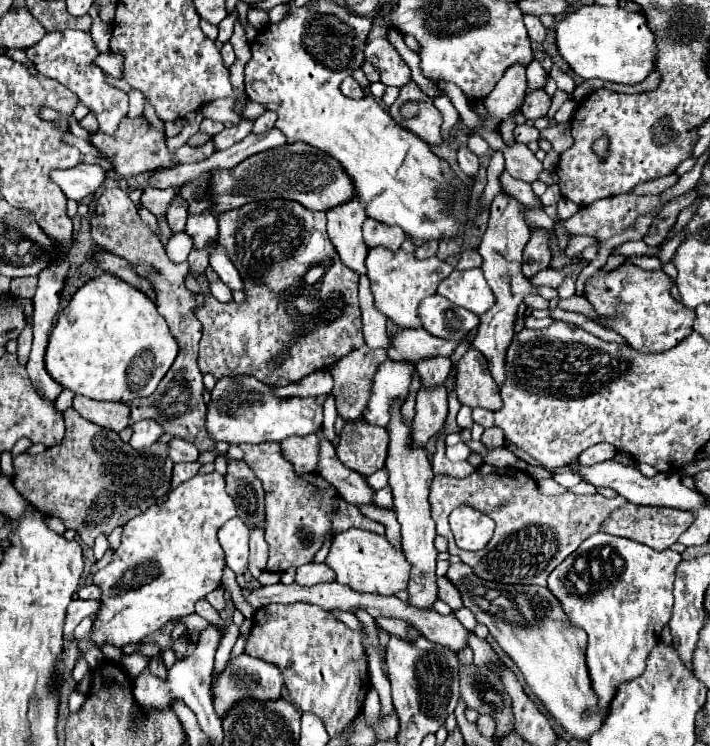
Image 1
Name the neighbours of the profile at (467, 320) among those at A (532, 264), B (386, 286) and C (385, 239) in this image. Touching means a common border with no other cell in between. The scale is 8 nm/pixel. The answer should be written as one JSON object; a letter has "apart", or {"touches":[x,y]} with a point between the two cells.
{"A":"apart","B":{"touches":[418,309]},"C":"apart"}

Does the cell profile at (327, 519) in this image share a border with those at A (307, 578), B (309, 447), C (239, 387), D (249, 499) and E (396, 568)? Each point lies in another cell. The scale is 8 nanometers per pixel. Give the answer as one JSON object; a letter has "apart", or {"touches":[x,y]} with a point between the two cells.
{"A":{"touches":[303,564]},"B":{"touches":[291,463]},"C":{"touches":[259,442]},"D":{"touches":[262,488]},"E":{"touches":[358,528]}}

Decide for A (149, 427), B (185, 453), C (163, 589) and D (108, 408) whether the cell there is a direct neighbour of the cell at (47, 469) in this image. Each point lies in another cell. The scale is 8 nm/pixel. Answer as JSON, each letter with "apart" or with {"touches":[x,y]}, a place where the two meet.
{"A":{"touches":[140,449]},"B":{"touches":[169,454]},"C":{"touches":[139,513]},"D":{"touches":[92,421]}}

